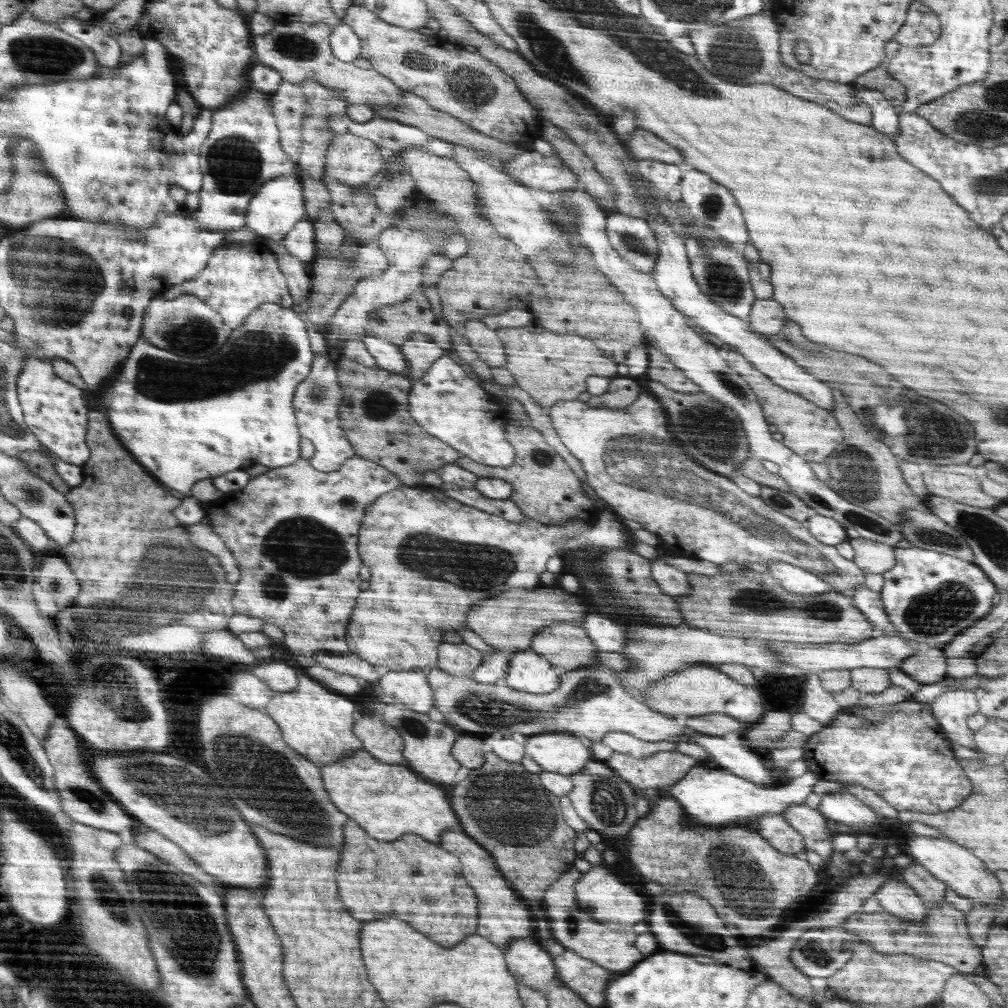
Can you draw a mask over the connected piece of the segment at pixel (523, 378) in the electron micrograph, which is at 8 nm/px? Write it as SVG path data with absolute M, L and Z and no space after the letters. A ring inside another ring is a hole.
M537 321L530 322L521 328L502 328L496 330L496 334L502 340L504 351L507 354L505 370L514 376L515 384L520 389L526 391L537 404L540 404L540 407L544 408L544 413L549 413L556 403L572 401L578 399L581 393L586 393L589 377L602 376L611 379L616 377L617 363L608 358L597 344L586 337L558 335L558 332L548 331L540 327Z

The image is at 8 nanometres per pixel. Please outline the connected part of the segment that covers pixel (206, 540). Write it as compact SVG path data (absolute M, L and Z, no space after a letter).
M204 523L191 525L189 537L193 543L208 552L215 554L228 571L228 580L232 584L240 582L240 565L236 555L227 547L226 541L211 526Z

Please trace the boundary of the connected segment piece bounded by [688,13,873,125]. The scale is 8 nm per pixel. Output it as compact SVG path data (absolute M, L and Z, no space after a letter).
M758 13L742 20L723 23L706 30L693 30L688 36L696 50L695 56L706 70L720 74L726 82L773 84L798 98L820 103L845 119L862 125L870 125L873 112L868 103L858 102L855 90L850 84L810 78L799 70L786 66L779 55L779 25L771 14Z

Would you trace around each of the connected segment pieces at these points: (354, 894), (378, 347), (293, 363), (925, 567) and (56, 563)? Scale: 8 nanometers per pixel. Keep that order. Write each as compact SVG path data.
M348 821L344 832L344 846L340 853L340 898L350 910L374 910L374 912L404 912L404 894L432 894L432 906L444 912L430 912L434 924L420 924L420 932L429 939L452 948L472 936L478 928L478 900L463 876L463 865L458 856L426 842L420 836L408 834L408 838L384 842L374 839L358 822Z
M370 331L361 340L364 346L368 348L372 356L375 356L375 365L380 369L392 371L396 374L403 374L410 382L414 382L409 378L408 363L404 359L401 347L382 339L374 337Z
M267 302L260 305L240 329L234 329L223 350L208 360L172 353L141 336L131 358L101 392L100 403L108 408L113 430L137 460L160 482L180 491L183 497L192 497L194 486L201 480L254 465L274 469L299 461L302 435L292 400L300 382L311 372L314 361L308 332L298 317L298 309Z
M918 547L894 548L895 565L883 574L881 599L898 635L921 648L943 648L974 622L987 617L996 594L994 582L975 563Z
M48 558L44 564L44 576L36 594L40 594L40 608L44 614L56 614L76 602L82 592L82 584L74 574L66 558Z

